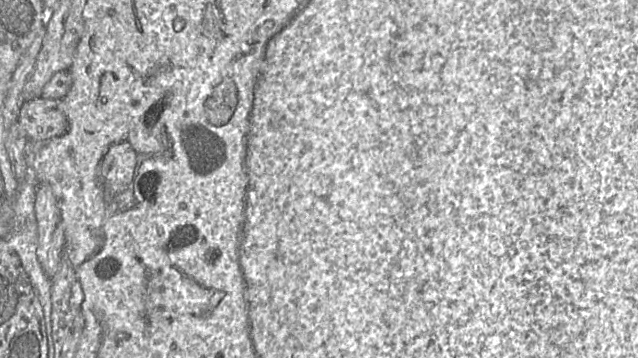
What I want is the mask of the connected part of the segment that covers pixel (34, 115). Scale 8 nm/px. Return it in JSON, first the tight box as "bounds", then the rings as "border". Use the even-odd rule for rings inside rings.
{"bounds":[17,98,68,142],"border":[[[36,98],[23,102],[17,120],[29,142],[61,136],[68,130],[60,100]]]}

